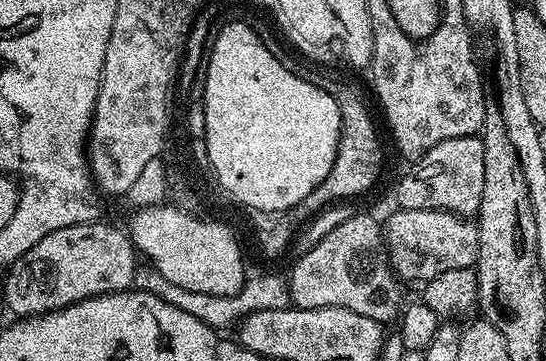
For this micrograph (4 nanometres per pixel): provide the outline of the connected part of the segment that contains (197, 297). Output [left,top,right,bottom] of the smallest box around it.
[135,265,291,329]

